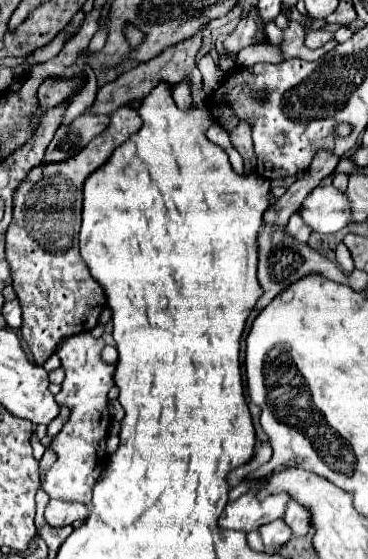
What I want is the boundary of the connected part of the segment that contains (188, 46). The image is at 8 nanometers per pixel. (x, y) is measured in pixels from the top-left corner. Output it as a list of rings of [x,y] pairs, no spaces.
[[[203,28],[195,32],[195,36],[179,42],[179,44],[173,44],[169,48],[165,48],[165,52],[161,52],[159,56],[155,56],[153,60],[149,62],[143,62],[139,66],[135,66],[133,70],[121,74],[117,80],[105,84],[99,88],[97,92],[97,100],[95,104],[89,108],[89,112],[101,112],[101,114],[111,114],[115,112],[117,108],[129,104],[131,100],[137,100],[137,98],[145,98],[159,82],[167,82],[167,84],[177,84],[181,82],[185,76],[191,78],[193,82],[193,102],[197,108],[209,108],[209,96],[203,92],[203,84],[201,84],[201,72],[197,70],[197,64],[195,64],[195,56],[201,48],[201,42],[203,42]]]

